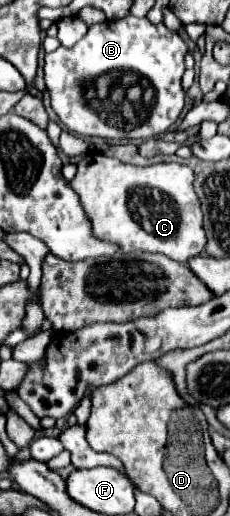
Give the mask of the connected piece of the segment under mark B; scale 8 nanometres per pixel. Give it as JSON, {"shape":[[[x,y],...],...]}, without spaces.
{"shape":[[[128,16],[94,24],[72,48],[60,46],[56,52],[44,56],[44,78],[52,98],[52,110],[58,114],[60,122],[78,136],[100,136],[110,140],[144,140],[158,136],[178,120],[184,106],[180,82],[186,54],[188,46],[176,32],[170,32],[164,24],[154,26],[148,18]]]}

